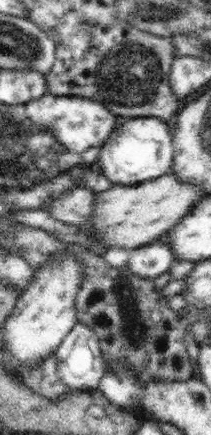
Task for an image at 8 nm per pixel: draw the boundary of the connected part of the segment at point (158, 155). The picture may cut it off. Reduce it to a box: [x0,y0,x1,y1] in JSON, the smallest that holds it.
[94,117,173,187]

